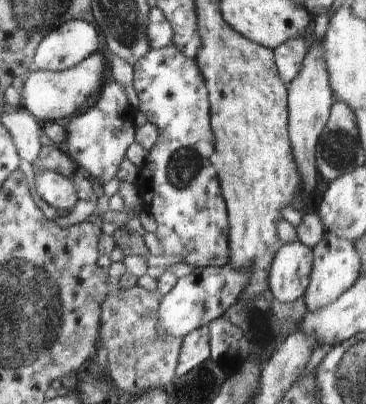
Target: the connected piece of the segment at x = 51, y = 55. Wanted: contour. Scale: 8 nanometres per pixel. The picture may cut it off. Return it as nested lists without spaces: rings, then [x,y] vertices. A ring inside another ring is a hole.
[[[70,20],[54,28],[35,49],[32,70],[62,71],[103,49],[100,30],[84,20]]]

